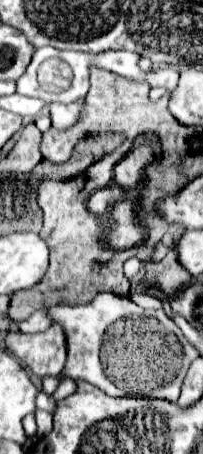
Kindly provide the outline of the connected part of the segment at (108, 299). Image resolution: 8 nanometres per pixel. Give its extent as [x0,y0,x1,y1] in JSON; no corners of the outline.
[47,293,185,401]

